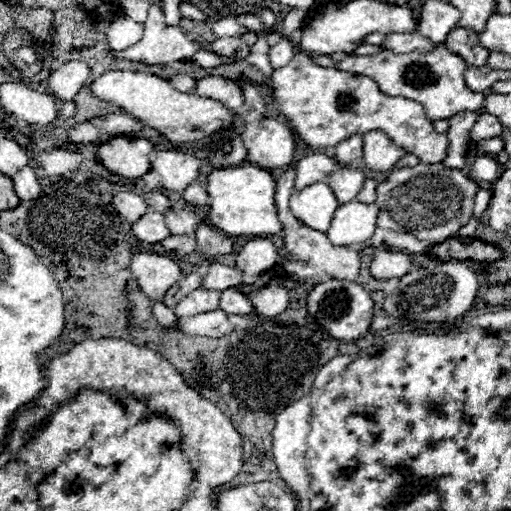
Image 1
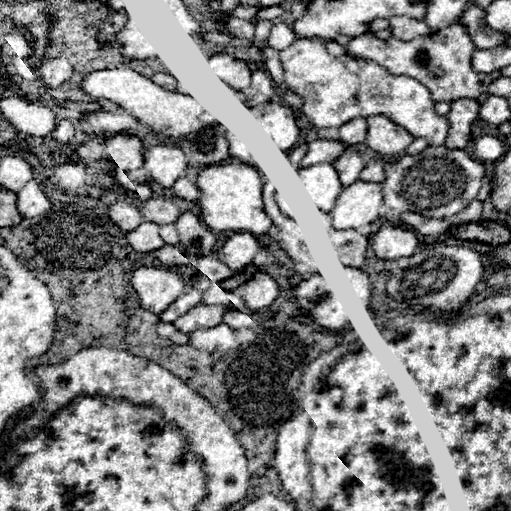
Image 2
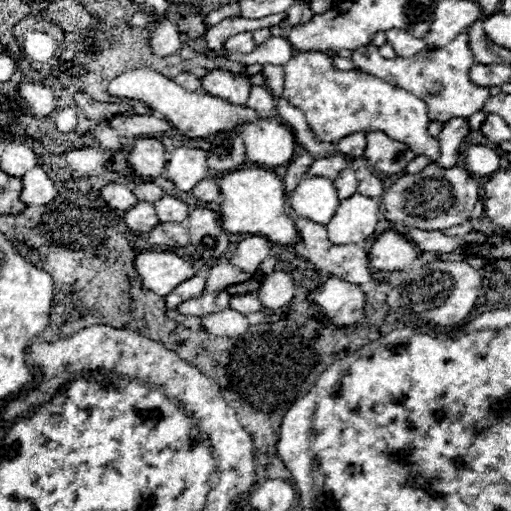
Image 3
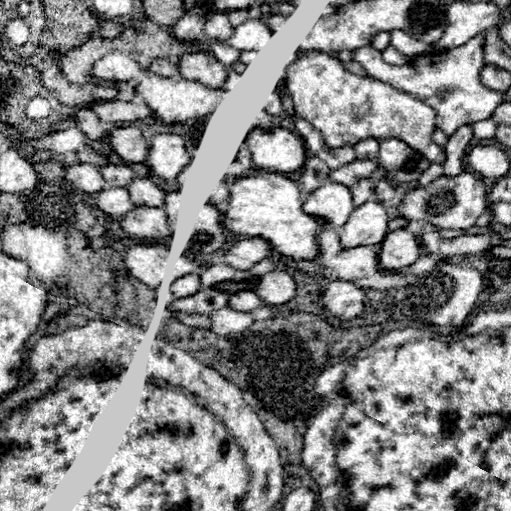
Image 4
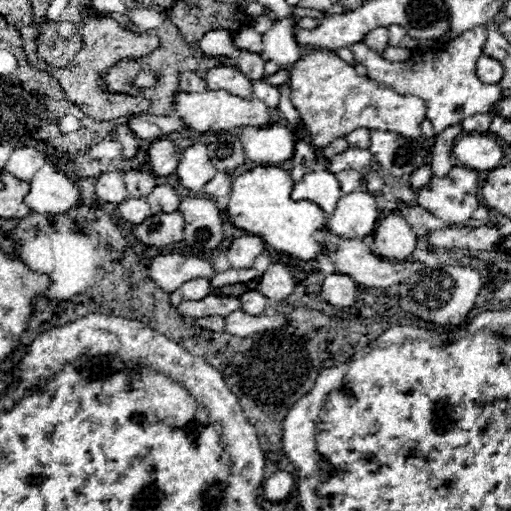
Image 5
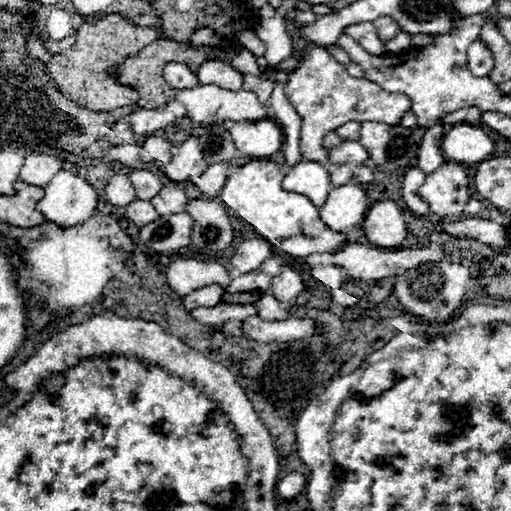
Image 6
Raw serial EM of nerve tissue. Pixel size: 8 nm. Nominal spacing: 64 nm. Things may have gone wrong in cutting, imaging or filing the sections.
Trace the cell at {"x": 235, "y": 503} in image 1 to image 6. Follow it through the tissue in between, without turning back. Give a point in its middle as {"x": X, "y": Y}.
{"x": 291, "y": 487}

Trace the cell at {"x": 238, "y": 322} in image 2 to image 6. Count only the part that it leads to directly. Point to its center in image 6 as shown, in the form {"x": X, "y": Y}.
{"x": 270, "y": 309}

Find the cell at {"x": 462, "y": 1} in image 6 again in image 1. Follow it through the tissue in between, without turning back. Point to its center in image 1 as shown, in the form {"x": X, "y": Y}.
{"x": 437, "y": 20}

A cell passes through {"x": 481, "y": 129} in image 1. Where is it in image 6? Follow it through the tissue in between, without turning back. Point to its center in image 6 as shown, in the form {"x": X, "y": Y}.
{"x": 504, "y": 125}

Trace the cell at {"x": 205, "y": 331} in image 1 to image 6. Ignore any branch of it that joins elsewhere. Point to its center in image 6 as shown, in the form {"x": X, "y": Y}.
{"x": 293, "y": 330}

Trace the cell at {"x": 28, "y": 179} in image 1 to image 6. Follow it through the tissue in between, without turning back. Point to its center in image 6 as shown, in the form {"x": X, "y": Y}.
{"x": 69, "y": 199}

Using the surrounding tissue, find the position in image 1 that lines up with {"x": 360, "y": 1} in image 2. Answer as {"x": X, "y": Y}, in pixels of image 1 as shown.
{"x": 359, "y": 16}

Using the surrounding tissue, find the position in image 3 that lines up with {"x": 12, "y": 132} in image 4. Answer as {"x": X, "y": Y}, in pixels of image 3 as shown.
{"x": 42, "y": 148}

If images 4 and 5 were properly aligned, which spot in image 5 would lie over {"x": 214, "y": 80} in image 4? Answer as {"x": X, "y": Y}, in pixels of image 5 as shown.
{"x": 239, "y": 93}

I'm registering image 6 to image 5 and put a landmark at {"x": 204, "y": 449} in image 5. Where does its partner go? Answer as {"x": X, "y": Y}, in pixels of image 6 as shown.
{"x": 215, "y": 455}

